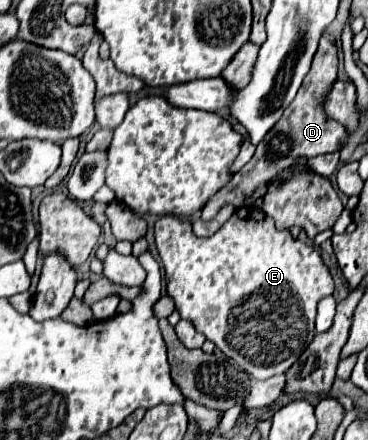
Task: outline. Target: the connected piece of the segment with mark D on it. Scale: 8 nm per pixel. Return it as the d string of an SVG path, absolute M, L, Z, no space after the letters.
M324 32L320 38L320 44L318 44L318 54L314 54L310 74L306 74L296 98L284 110L282 118L274 124L274 128L266 134L266 138L262 138L262 142L256 146L252 160L238 174L234 174L232 180L226 186L222 186L222 190L218 194L214 194L214 198L210 198L210 202L206 202L206 208L202 208L202 220L212 220L224 204L232 204L236 208L244 206L244 200L260 184L264 184L264 182L276 178L278 174L282 174L284 170L292 168L296 160L336 152L342 146L342 142L346 138L344 126L340 126L338 122L334 122L320 110L320 108L324 108L326 94L330 92L330 86L336 82L336 76L338 76L336 44L334 44L334 38L328 36L328 32Z

